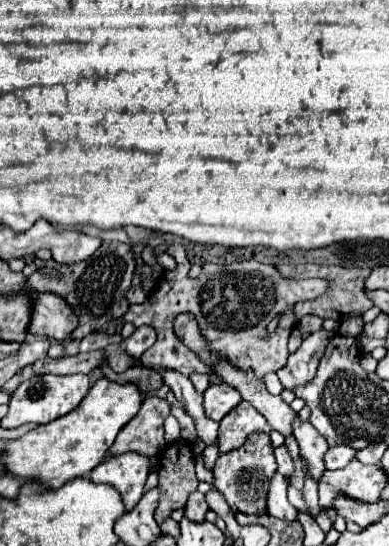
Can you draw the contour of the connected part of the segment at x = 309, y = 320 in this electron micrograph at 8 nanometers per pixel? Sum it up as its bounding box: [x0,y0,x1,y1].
[298,315,324,335]

